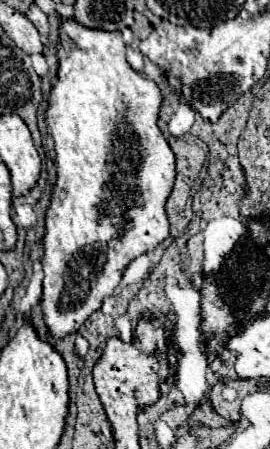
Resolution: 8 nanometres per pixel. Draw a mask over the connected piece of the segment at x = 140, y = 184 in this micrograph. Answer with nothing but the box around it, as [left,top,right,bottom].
[40,19,176,339]

